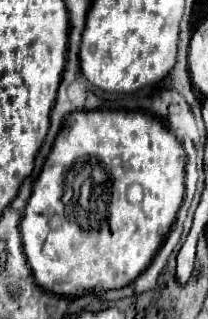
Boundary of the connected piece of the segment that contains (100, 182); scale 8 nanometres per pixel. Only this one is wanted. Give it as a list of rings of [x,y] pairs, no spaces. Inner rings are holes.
[[[98,109],[72,112],[64,120],[62,130],[56,136],[56,142],[52,146],[52,152],[50,152],[50,156],[44,162],[44,168],[42,168],[36,184],[34,184],[32,196],[30,196],[30,200],[26,204],[26,210],[24,210],[24,218],[20,222],[20,234],[22,234],[24,254],[26,254],[26,260],[28,260],[30,268],[32,268],[32,276],[36,278],[36,284],[40,288],[52,292],[52,294],[68,296],[68,298],[78,298],[78,296],[84,296],[84,294],[94,292],[94,290],[106,292],[106,290],[124,288],[130,282],[134,282],[148,268],[148,264],[156,256],[158,248],[166,240],[166,236],[168,236],[168,232],[170,232],[170,228],[172,228],[172,224],[176,220],[176,214],[178,214],[178,210],[182,206],[182,200],[184,200],[184,168],[186,168],[186,152],[180,146],[180,142],[176,140],[176,136],[166,128],[166,124],[160,118],[154,118],[154,116],[141,110]],[[132,184],[140,184],[142,186],[142,192],[144,192],[144,198],[138,204],[132,204],[128,200],[128,188]]]

